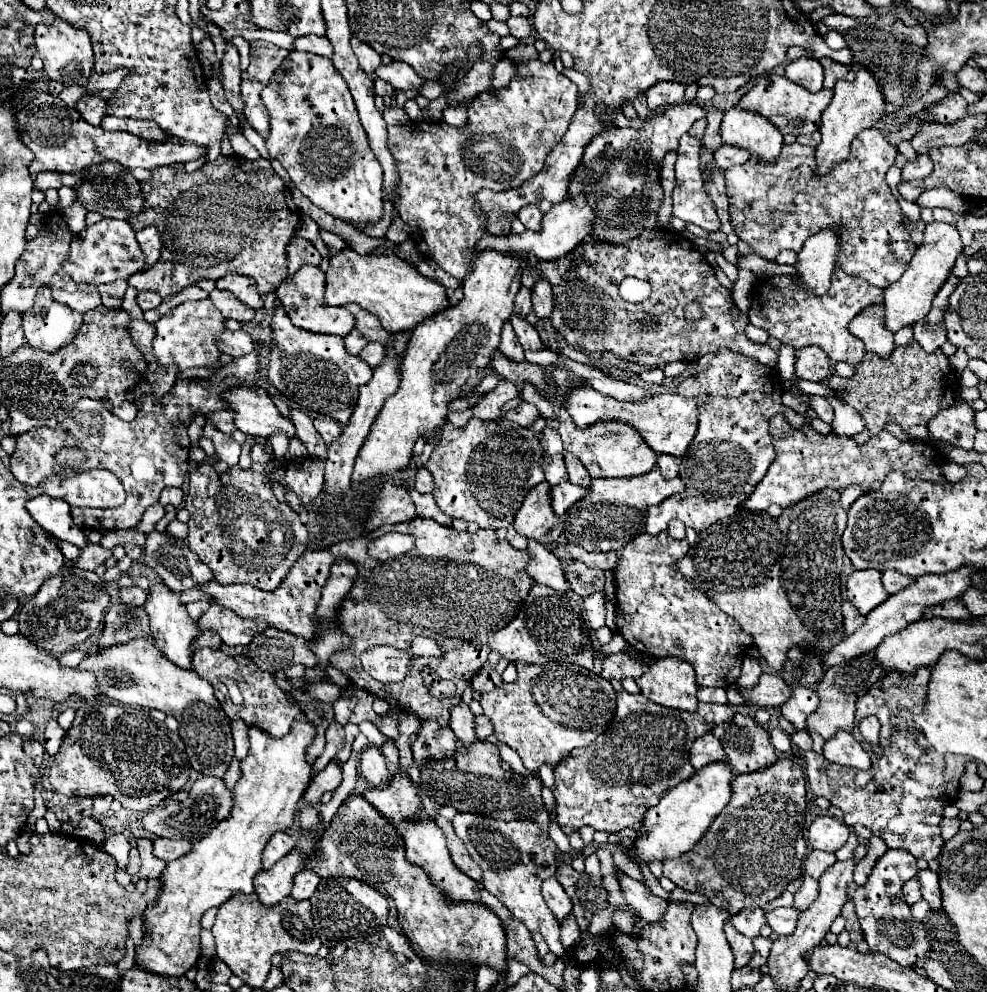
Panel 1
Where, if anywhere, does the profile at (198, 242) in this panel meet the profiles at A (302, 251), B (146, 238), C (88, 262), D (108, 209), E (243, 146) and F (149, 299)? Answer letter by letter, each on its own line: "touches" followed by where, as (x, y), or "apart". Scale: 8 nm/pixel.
A: touches (287, 254)
B: touches (160, 242)
C: touches (136, 272)
D: touches (144, 202)
E: touches (246, 159)
F: touches (152, 291)

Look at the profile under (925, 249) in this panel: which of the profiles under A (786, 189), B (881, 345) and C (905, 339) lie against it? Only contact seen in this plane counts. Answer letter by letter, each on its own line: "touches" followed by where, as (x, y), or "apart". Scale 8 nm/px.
A: touches (904, 270)
B: touches (884, 322)
C: touches (903, 327)

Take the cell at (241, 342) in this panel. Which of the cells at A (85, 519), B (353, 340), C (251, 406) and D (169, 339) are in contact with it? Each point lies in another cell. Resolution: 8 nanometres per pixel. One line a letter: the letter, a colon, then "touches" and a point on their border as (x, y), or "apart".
A: touches (244, 354)
B: apart
C: apart
D: touches (216, 341)

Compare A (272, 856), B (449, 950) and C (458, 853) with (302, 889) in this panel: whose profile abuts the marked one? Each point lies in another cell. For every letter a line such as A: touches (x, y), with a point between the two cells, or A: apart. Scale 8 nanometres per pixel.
A: apart
B: touches (314, 872)
C: apart

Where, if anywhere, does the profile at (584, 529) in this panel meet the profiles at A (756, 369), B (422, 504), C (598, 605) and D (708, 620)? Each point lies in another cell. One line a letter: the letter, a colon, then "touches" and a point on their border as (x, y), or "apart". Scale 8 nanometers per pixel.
A: touches (664, 500)
B: apart
C: apart
D: touches (630, 540)

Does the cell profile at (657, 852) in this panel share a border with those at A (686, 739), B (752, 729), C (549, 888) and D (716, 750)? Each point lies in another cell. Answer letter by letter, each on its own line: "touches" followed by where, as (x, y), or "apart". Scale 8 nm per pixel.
A: touches (661, 797)
B: touches (730, 768)
C: apart
D: touches (711, 763)

